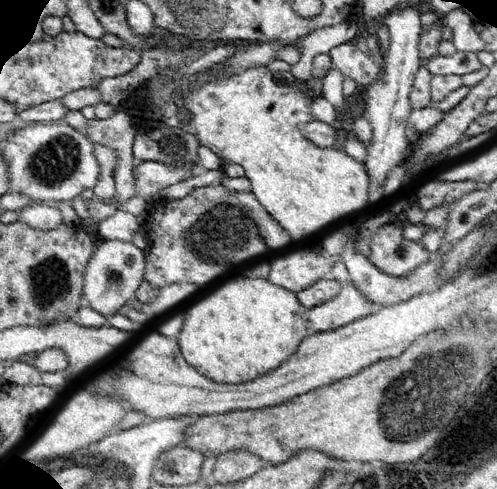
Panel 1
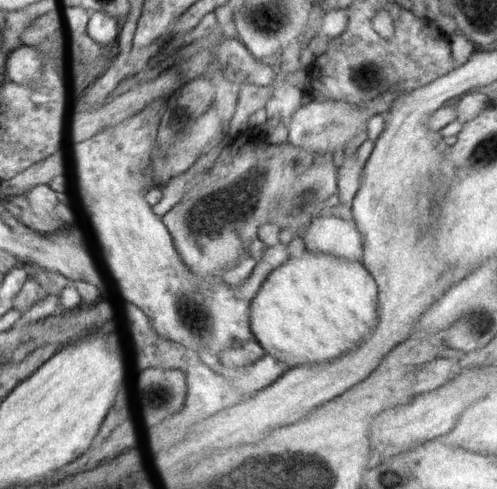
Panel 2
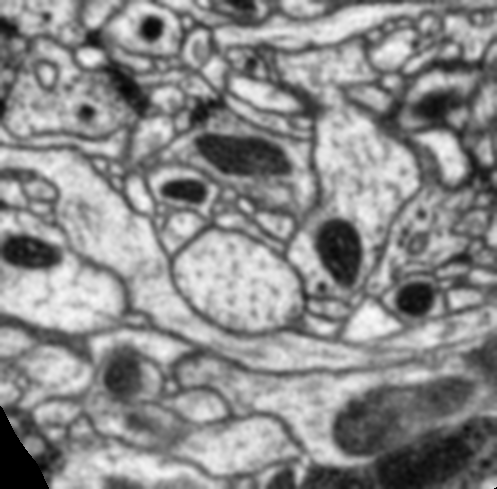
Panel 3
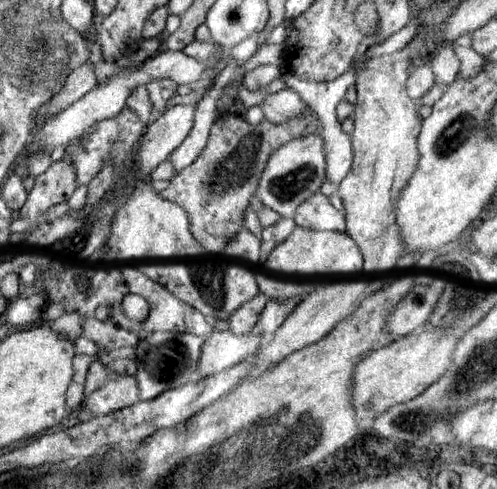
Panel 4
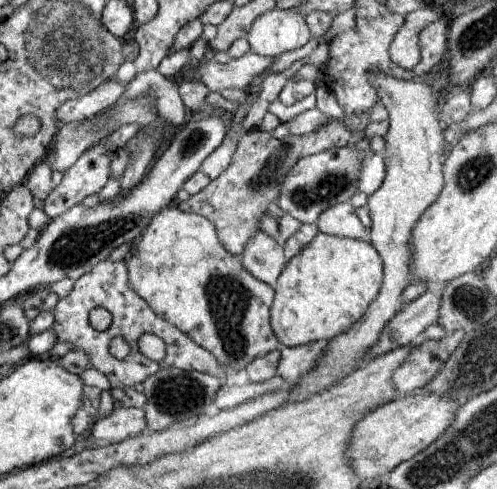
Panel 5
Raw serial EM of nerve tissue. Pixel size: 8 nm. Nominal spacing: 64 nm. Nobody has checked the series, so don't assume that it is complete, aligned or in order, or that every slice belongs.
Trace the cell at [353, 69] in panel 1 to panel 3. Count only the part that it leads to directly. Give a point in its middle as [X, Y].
[474, 41]

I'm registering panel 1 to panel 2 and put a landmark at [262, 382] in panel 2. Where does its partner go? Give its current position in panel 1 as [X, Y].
[336, 322]

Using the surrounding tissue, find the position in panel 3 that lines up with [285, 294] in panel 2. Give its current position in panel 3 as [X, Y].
[250, 261]

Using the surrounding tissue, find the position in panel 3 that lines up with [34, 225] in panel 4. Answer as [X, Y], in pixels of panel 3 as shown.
[433, 55]

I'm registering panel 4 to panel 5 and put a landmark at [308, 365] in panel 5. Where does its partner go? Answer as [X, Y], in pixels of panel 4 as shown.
[294, 315]

